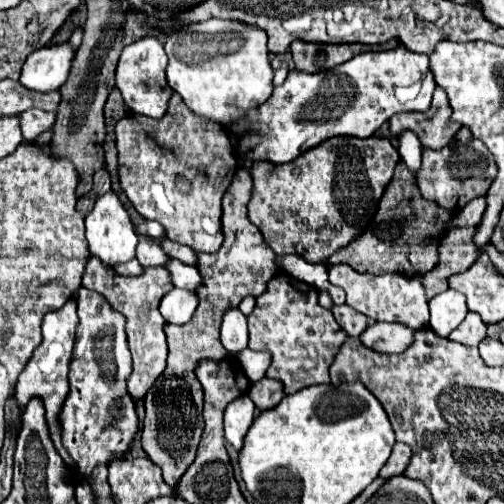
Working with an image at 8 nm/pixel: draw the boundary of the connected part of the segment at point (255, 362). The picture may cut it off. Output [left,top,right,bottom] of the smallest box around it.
[239,349,269,381]

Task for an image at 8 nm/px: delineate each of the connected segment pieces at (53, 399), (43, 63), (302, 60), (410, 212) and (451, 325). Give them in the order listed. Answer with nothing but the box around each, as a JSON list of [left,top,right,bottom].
[[15,297,77,483],[19,43,75,93],[289,41,377,73],[337,161,451,277],[429,289,467,337]]

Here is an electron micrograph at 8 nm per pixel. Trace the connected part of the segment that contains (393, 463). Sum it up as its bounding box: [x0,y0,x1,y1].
[379,443,411,479]

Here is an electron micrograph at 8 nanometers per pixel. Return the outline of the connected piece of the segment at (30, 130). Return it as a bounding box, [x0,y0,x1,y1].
[19,109,55,141]

